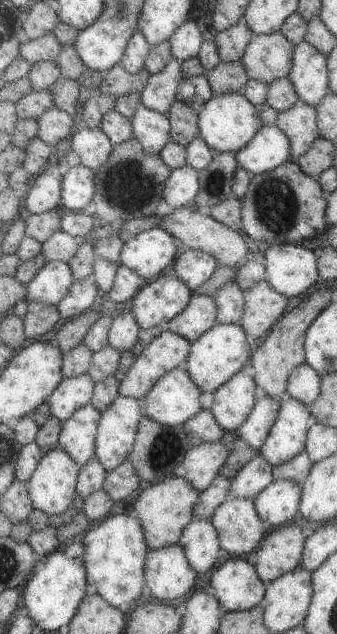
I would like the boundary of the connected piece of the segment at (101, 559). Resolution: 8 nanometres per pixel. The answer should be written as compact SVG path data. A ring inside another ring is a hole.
M127 511L103 517L91 529L84 531L80 541L85 545L78 559L84 565L86 595L100 595L108 605L116 608L121 603L136 601L143 589L143 562L149 550L139 520L129 516Z

